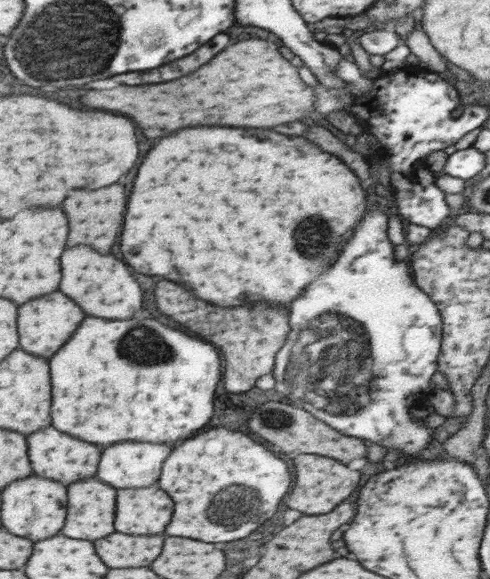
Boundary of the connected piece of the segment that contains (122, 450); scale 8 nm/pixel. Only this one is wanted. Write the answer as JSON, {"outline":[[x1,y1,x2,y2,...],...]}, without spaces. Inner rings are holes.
{"outline":[[117,443,102,450,96,477,117,489,137,489,153,485,160,478,163,462,169,457,172,447,155,443]]}

